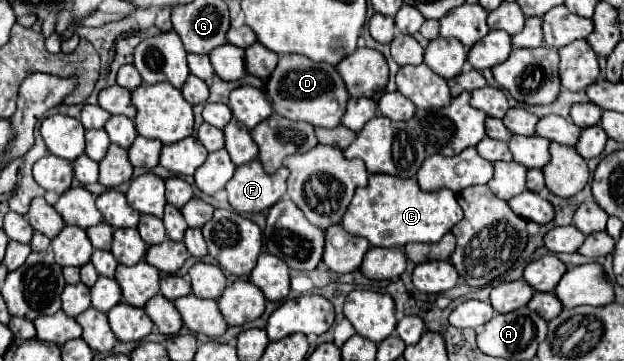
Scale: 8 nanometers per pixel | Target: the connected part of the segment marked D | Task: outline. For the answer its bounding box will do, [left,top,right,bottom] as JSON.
[265,54,349,128]

